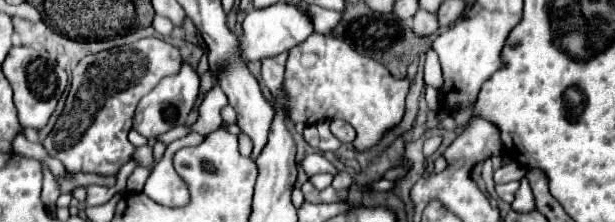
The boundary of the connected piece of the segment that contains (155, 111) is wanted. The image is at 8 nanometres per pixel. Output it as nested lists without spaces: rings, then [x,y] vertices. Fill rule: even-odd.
[[[183,64],[181,72],[177,76],[167,76],[163,78],[137,106],[135,110],[135,118],[133,118],[133,128],[143,134],[145,138],[157,138],[163,132],[175,128],[175,126],[183,126],[187,120],[187,114],[193,110],[195,102],[199,96],[199,74],[189,66]]]

